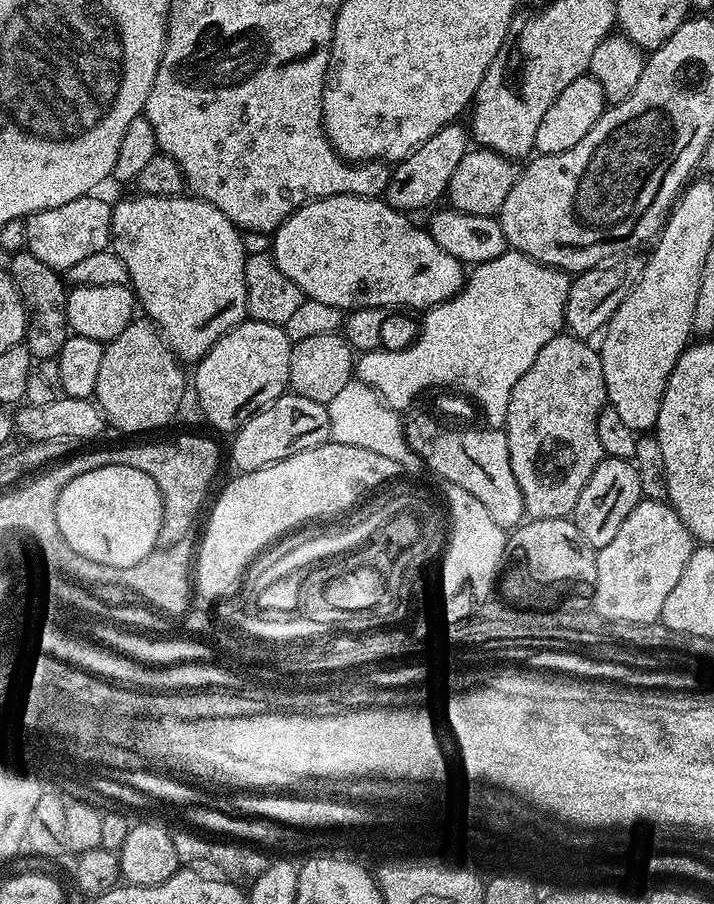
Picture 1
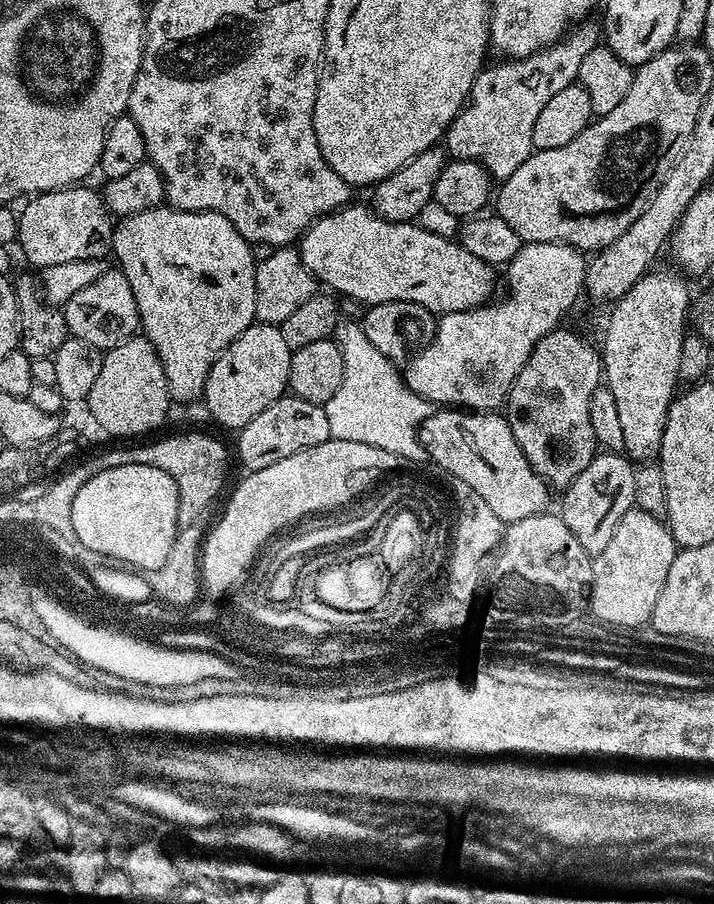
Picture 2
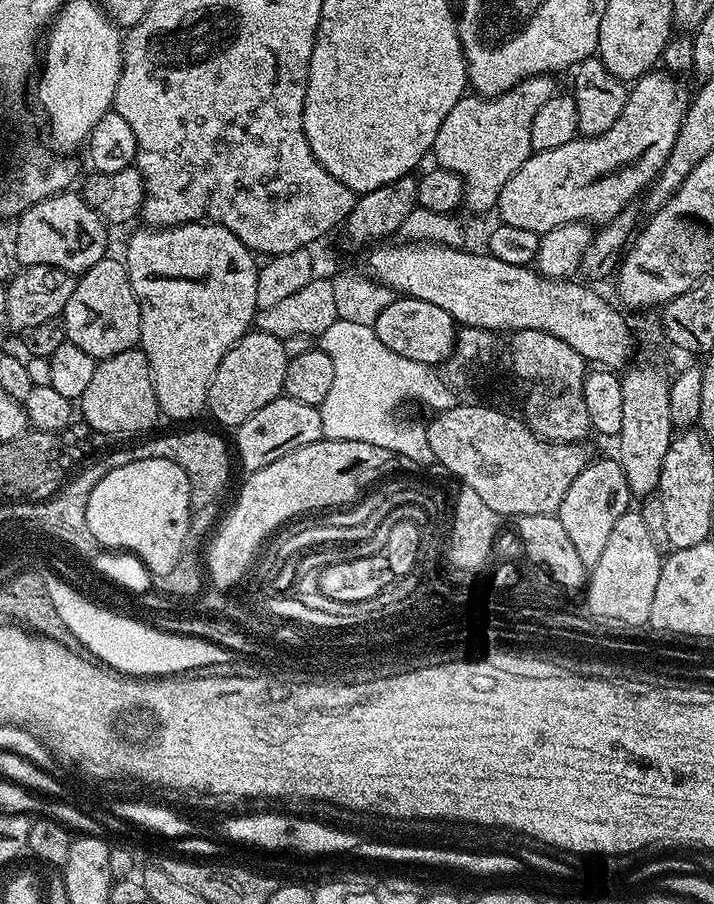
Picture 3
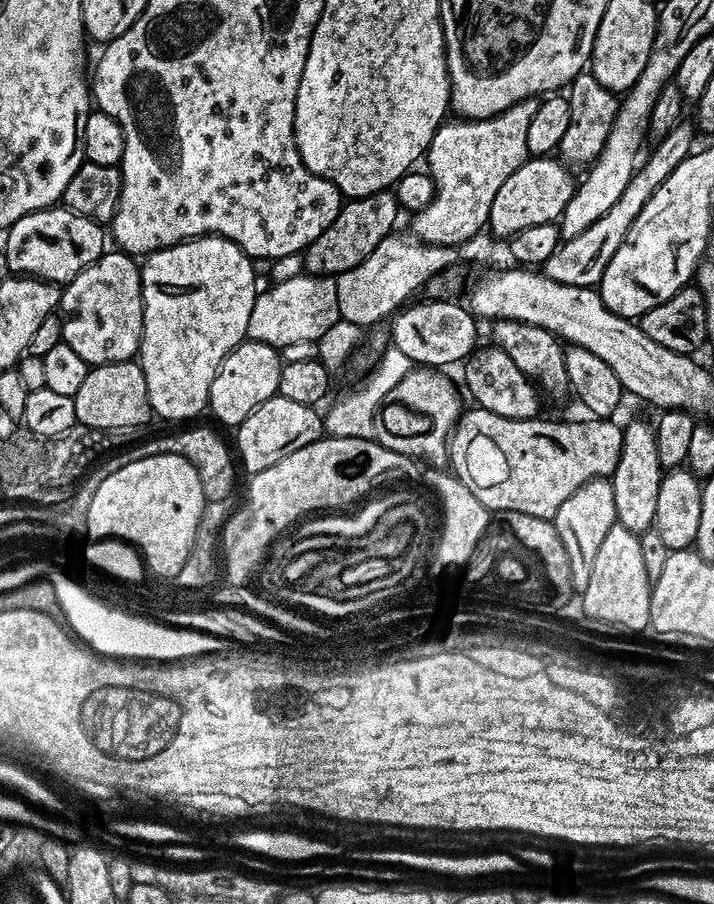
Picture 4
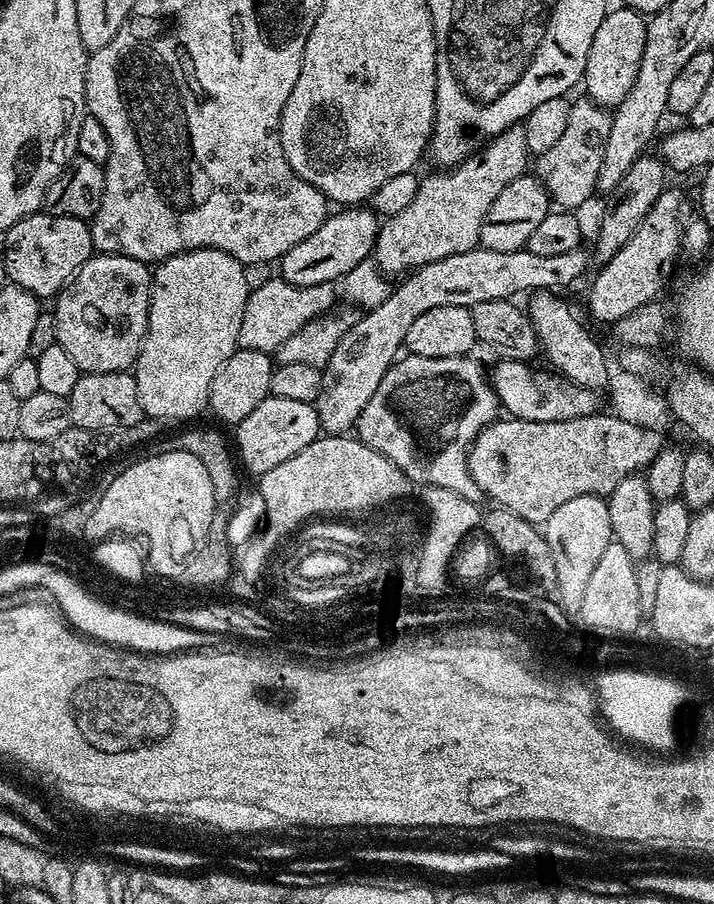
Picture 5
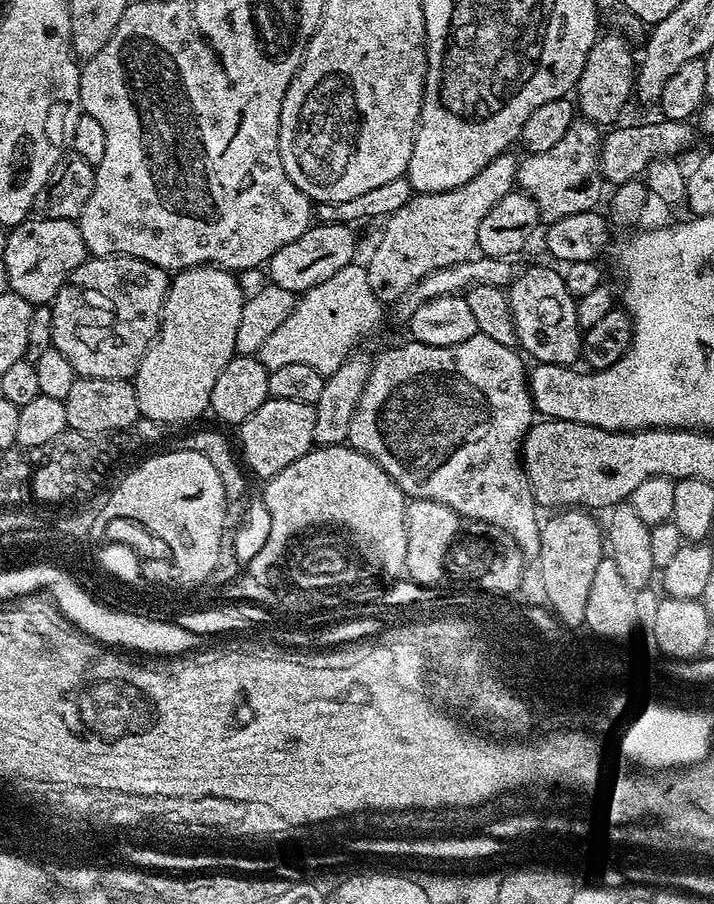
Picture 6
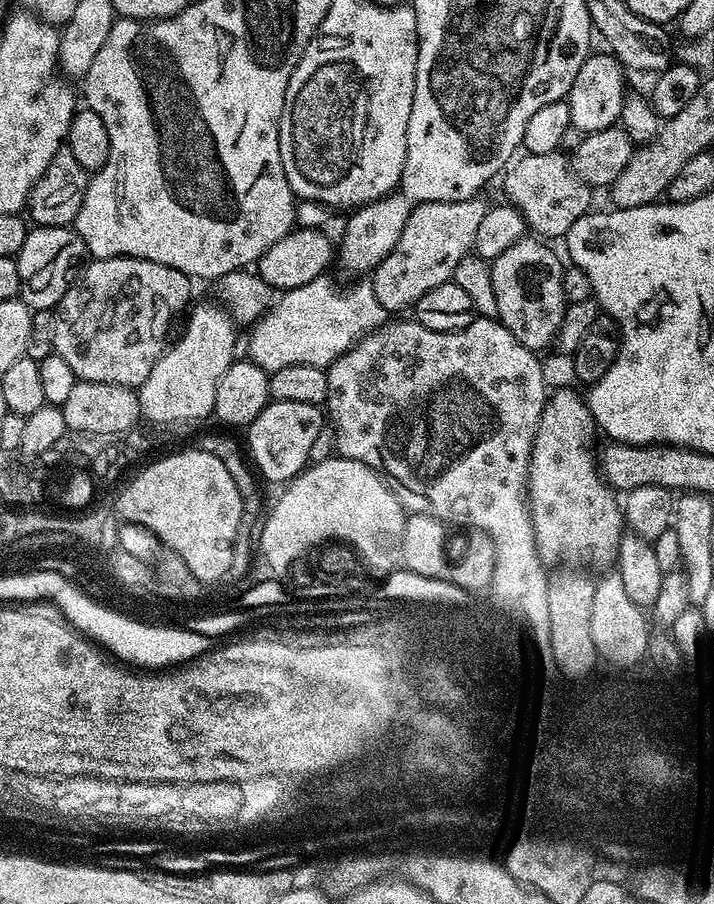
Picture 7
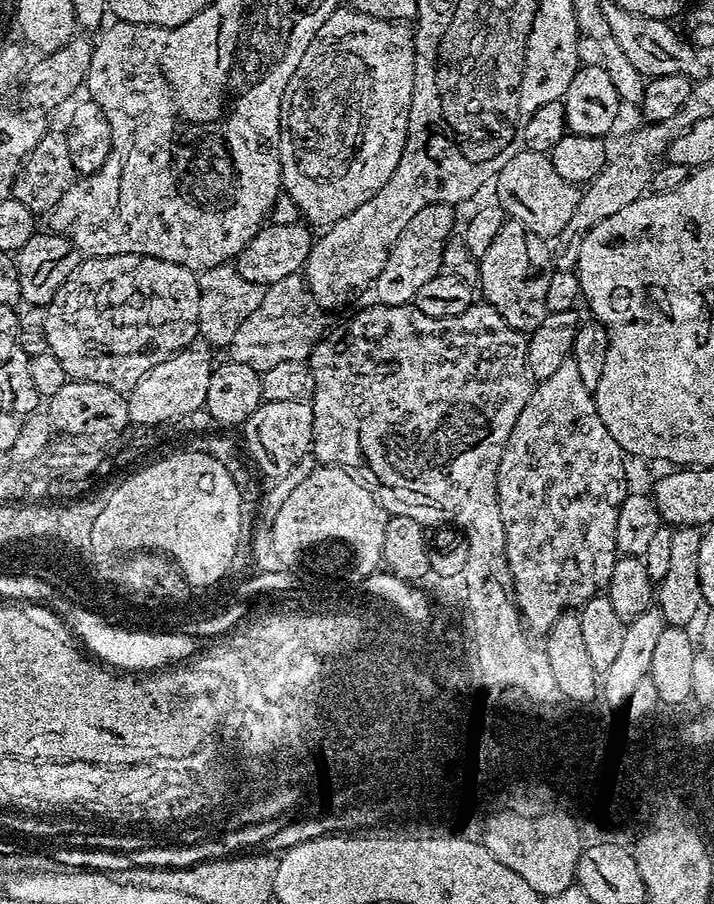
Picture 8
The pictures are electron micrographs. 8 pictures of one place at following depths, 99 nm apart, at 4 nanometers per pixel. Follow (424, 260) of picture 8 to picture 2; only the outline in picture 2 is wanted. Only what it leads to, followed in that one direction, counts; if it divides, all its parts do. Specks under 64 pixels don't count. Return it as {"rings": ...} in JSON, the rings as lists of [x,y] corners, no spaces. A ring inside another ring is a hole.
{"rings":[[[592,22],[581,23],[571,34],[541,52],[520,60],[509,59],[493,68],[481,68],[468,103],[444,133],[442,144],[447,155],[457,160],[478,162],[493,181],[503,182],[510,178],[510,174],[514,174],[514,170],[518,170],[518,166],[522,166],[534,151],[532,139],[538,113],[550,98],[554,98],[554,94],[558,94],[558,90],[566,90],[566,86],[579,81],[582,58],[601,43],[601,29],[588,23]]]}

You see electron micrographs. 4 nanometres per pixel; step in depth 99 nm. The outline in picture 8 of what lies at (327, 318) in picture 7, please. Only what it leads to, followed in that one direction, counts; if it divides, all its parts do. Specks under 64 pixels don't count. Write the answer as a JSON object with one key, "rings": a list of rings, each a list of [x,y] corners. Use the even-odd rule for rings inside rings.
{"rings":[[[298,274],[288,275],[265,289],[258,309],[240,324],[228,347],[229,359],[250,366],[259,373],[277,363],[305,361],[322,335],[318,315],[319,311],[314,307],[303,277]]]}

